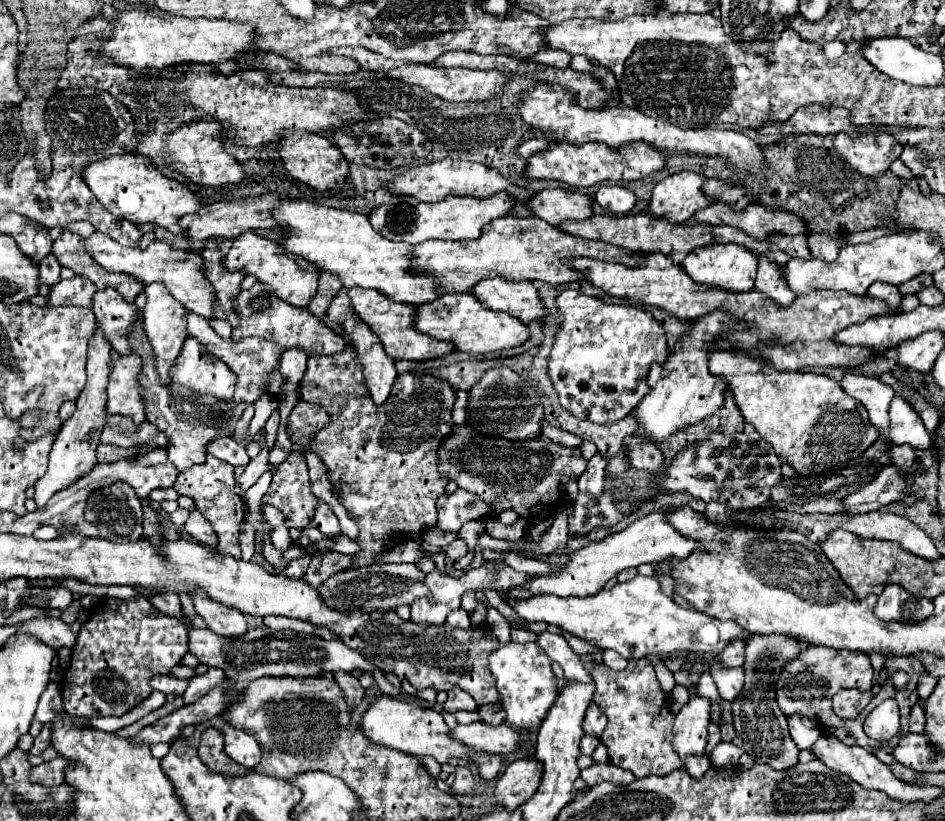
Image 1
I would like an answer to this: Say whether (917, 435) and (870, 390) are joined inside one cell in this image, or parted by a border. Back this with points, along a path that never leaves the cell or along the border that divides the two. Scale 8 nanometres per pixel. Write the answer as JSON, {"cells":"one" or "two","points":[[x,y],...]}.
{"cells":"two","points":[[891,444],[889,408],[890,403],[892,402],[892,399],[895,397],[895,395]]}

